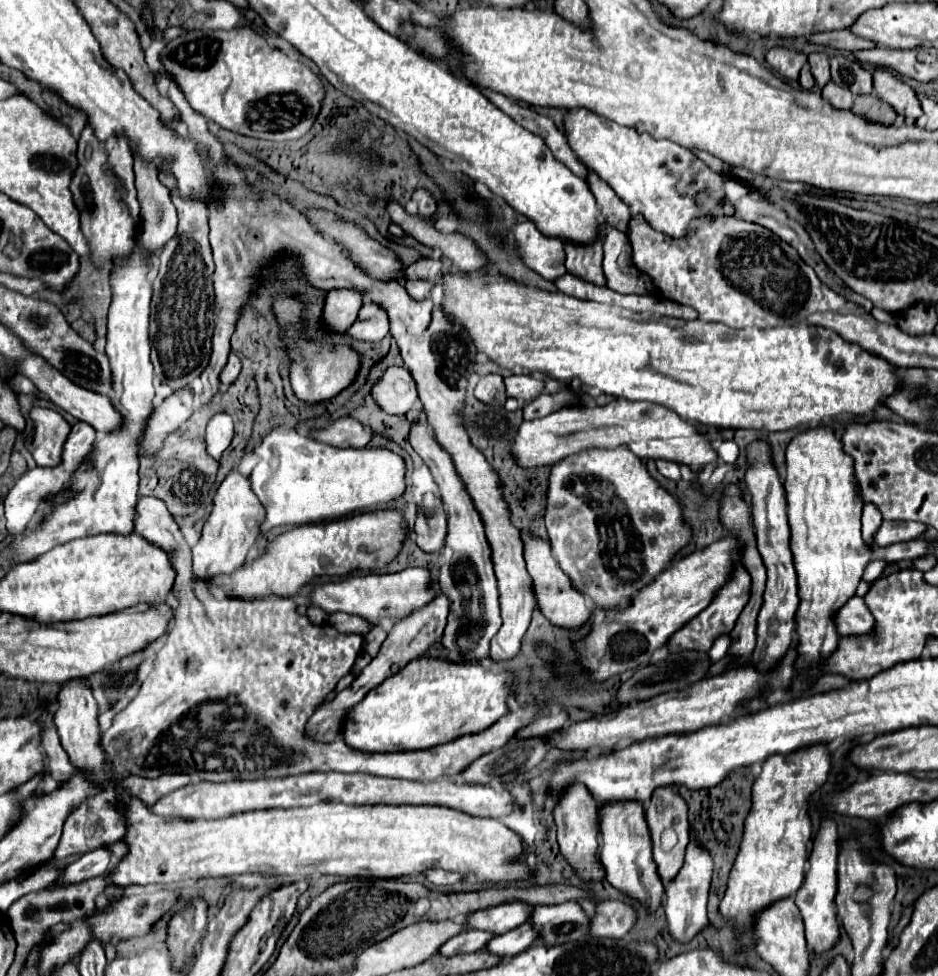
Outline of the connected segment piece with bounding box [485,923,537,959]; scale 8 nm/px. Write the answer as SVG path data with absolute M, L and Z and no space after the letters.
M523 923L521 927L513 929L513 931L507 931L503 935L497 935L493 937L485 949L501 959L507 959L507 957L513 957L521 951L525 951L533 941L537 939L537 933L535 929L529 925L529 923Z

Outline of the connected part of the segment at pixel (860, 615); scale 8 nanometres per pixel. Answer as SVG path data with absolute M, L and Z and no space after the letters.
M853 595L837 613L835 627L841 635L863 635L873 627L873 615L861 597Z

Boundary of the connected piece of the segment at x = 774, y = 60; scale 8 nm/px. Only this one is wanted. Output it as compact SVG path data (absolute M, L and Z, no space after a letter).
M773 47L767 55L765 55L765 61L771 69L775 69L783 79L787 79L789 83L797 85L797 79L799 79L799 71L801 67L807 63L807 57L801 55L801 53L795 53L795 51L787 51L787 49L781 49L781 47Z

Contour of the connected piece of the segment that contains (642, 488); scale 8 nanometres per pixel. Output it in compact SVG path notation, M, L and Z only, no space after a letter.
M625 447L611 451L583 451L555 463L549 475L547 497L545 525L553 555L571 581L603 609L625 605L631 595L651 583L655 575L667 567L671 557L675 557L675 553L689 541L689 529L683 523L677 501L659 487L655 479L651 479L639 457Z

